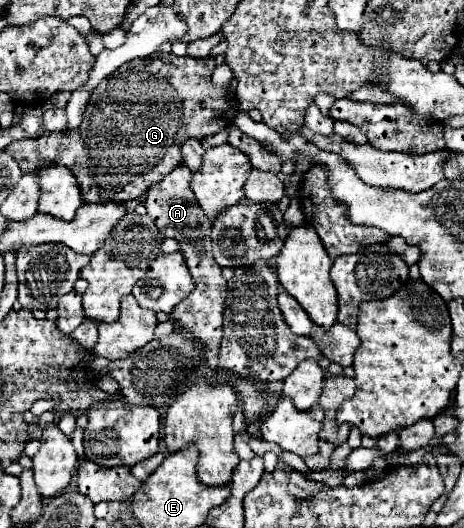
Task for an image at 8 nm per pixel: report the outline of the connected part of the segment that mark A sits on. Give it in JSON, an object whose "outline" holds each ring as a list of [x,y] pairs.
{"outline":[[[178,165],[178,167],[174,167],[174,171],[164,175],[162,183],[148,187],[144,193],[144,207],[164,237],[210,239],[208,223],[202,225],[202,219],[208,219],[208,217],[198,207],[198,201],[194,199],[194,193],[190,191],[190,175],[192,175],[192,171],[186,165]]]}

